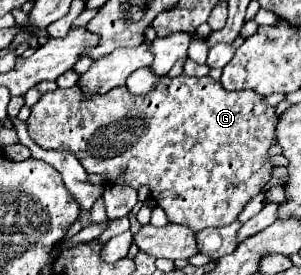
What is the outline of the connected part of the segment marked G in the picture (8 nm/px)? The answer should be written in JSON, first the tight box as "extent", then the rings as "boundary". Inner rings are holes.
{"extent":[27,76,277,230],"boundary":[[[163,76],[157,84],[155,90],[151,90],[145,96],[135,96],[127,90],[127,86],[117,86],[107,94],[95,94],[95,96],[83,96],[83,90],[79,84],[71,86],[71,88],[57,88],[55,92],[47,92],[43,94],[43,98],[31,108],[31,116],[27,120],[29,126],[29,136],[47,150],[67,150],[71,154],[77,156],[77,160],[81,162],[81,166],[87,170],[87,174],[97,174],[103,178],[105,184],[123,184],[123,186],[131,186],[135,190],[139,190],[141,186],[147,186],[151,190],[151,198],[155,200],[155,204],[159,208],[165,210],[169,222],[177,222],[177,224],[185,224],[191,230],[203,230],[207,226],[225,226],[237,220],[239,212],[247,206],[247,202],[257,196],[263,186],[269,182],[271,178],[271,164],[269,164],[269,146],[275,144],[275,122],[277,122],[277,114],[273,106],[265,104],[265,98],[255,94],[253,90],[241,90],[241,92],[227,92],[219,80],[213,80],[211,76],[203,76],[203,78],[187,78],[187,76],[177,76],[177,78],[169,78]]]}

